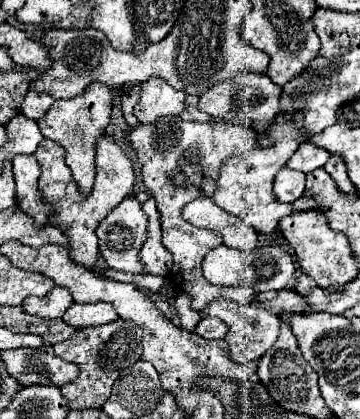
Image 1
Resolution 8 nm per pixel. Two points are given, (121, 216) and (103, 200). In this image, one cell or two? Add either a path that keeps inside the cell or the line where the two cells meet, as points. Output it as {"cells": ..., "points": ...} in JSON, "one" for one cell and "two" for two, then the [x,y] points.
{"cells":"two","points":[[101,257],[101,249],[99,248],[96,235],[97,226],[117,207],[117,204],[120,204],[127,196],[131,196]]}

